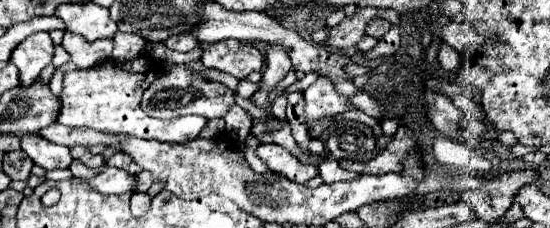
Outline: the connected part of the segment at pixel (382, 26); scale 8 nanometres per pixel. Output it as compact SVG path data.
M377 18L377 22L369 22L369 30L365 30L365 34L375 36L375 38L381 38L389 28L391 28L391 24L387 20Z

